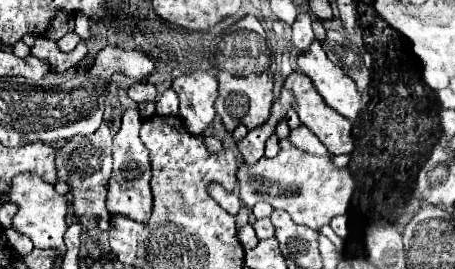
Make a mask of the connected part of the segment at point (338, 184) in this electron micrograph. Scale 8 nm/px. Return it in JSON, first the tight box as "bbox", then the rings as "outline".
{"bbox":[238,139,354,229],"outline":[[[290,139],[280,141],[280,151],[274,159],[262,157],[256,165],[240,165],[238,169],[238,183],[240,183],[240,199],[250,209],[258,201],[270,203],[274,209],[284,209],[298,225],[306,225],[310,229],[320,229],[330,223],[332,217],[344,215],[352,193],[354,193],[354,179],[352,173],[346,169],[338,169],[332,163],[332,155],[310,155],[290,143]]]}

